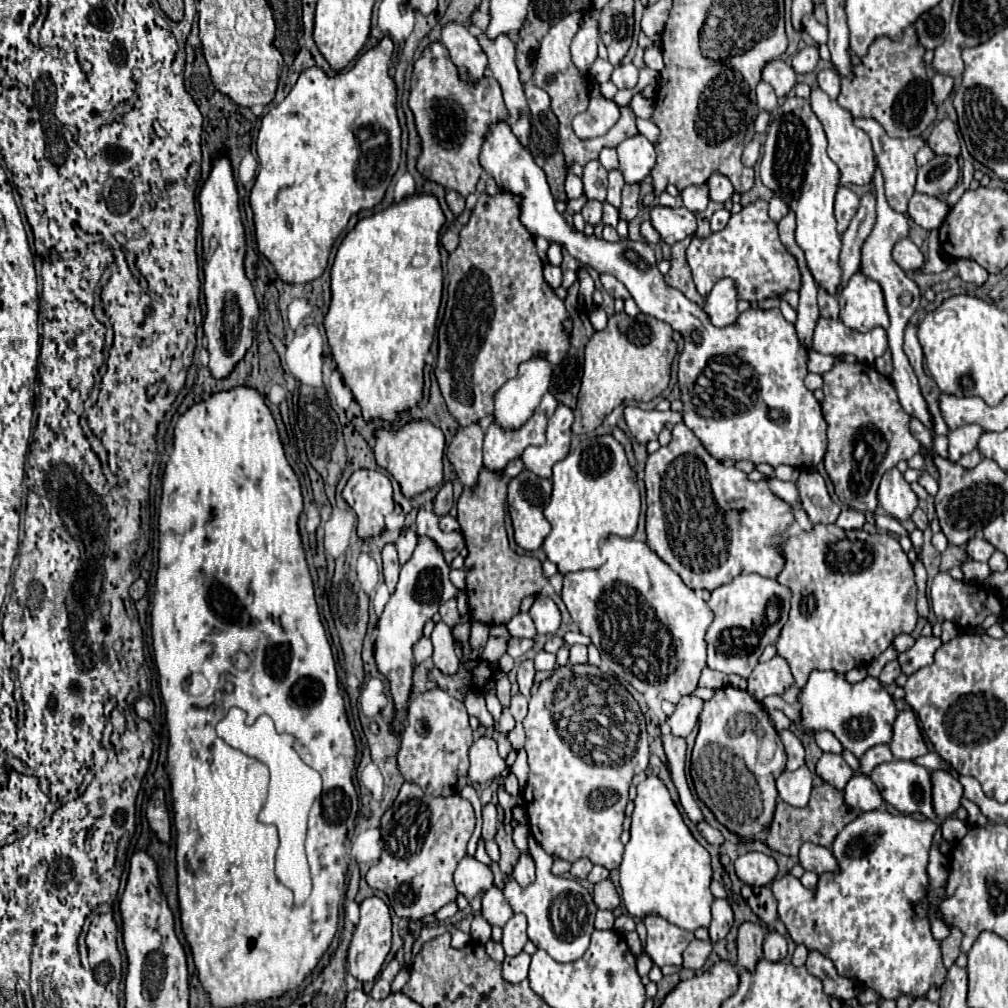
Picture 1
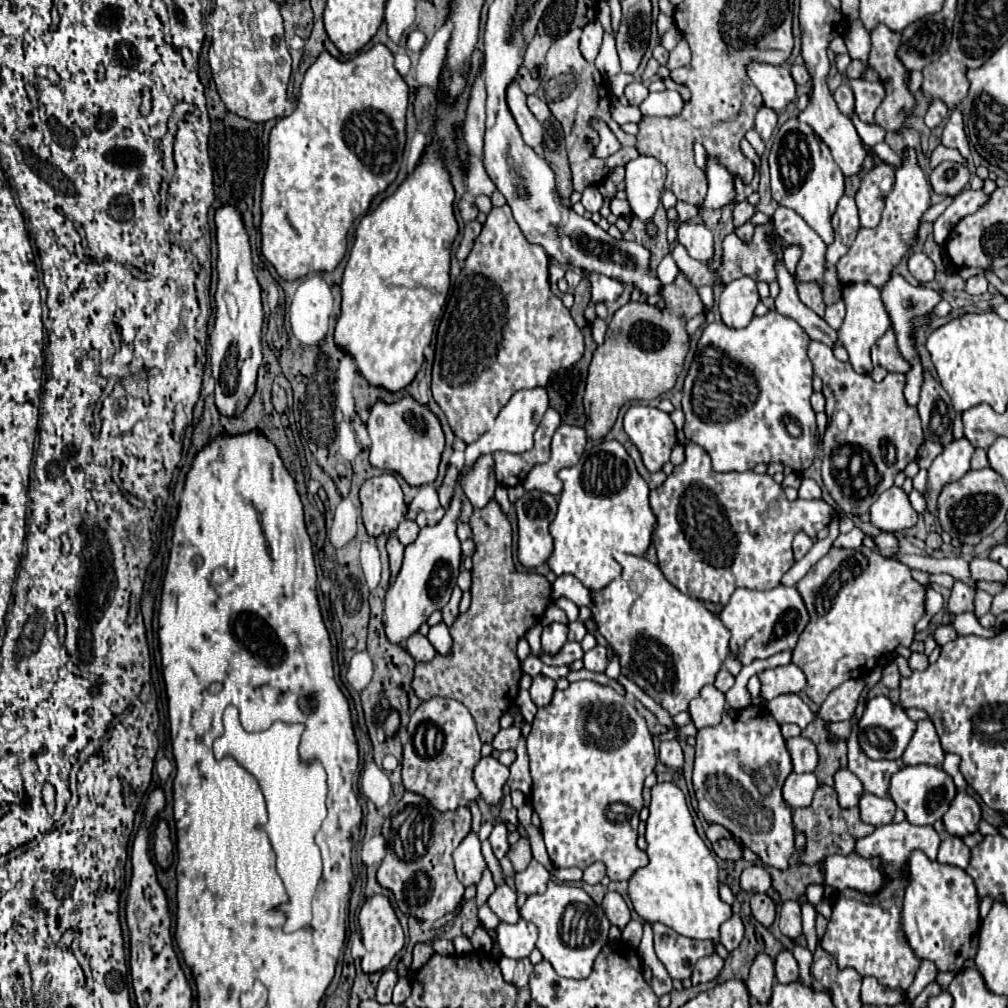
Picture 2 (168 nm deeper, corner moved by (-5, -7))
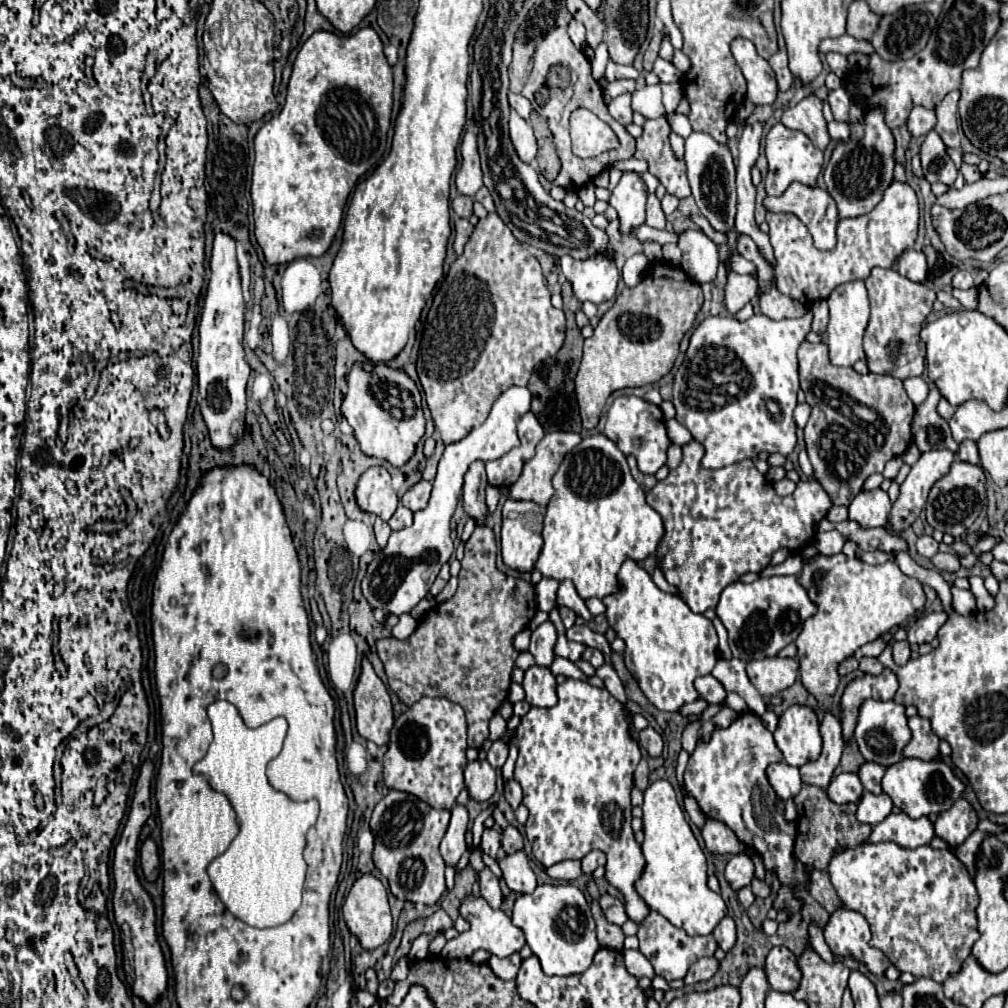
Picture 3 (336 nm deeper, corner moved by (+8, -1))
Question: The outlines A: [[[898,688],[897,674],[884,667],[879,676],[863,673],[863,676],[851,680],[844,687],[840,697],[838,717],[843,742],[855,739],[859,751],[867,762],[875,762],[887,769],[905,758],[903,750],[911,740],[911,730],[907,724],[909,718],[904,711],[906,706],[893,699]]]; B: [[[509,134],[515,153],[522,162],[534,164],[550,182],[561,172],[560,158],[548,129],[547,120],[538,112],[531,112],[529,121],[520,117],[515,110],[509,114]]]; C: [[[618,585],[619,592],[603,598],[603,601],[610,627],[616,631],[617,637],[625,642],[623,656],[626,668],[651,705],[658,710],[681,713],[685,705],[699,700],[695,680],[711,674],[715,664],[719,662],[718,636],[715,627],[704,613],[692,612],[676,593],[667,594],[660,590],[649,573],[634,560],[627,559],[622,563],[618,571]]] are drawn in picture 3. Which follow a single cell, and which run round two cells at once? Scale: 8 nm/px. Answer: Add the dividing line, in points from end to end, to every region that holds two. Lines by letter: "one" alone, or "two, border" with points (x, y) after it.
A: two, border (893, 699), (867, 699), (858, 708), (854, 738)
B: two, border (529, 121), (528, 123), (531, 126), (537, 146), (535, 161)
C: one

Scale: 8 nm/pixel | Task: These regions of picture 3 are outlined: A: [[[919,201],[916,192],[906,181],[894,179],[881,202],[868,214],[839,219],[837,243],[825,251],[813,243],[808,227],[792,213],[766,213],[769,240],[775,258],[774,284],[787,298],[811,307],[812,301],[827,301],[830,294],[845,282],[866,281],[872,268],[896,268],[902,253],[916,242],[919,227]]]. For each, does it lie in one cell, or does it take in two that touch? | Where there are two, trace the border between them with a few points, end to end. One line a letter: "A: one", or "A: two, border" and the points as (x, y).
A: one

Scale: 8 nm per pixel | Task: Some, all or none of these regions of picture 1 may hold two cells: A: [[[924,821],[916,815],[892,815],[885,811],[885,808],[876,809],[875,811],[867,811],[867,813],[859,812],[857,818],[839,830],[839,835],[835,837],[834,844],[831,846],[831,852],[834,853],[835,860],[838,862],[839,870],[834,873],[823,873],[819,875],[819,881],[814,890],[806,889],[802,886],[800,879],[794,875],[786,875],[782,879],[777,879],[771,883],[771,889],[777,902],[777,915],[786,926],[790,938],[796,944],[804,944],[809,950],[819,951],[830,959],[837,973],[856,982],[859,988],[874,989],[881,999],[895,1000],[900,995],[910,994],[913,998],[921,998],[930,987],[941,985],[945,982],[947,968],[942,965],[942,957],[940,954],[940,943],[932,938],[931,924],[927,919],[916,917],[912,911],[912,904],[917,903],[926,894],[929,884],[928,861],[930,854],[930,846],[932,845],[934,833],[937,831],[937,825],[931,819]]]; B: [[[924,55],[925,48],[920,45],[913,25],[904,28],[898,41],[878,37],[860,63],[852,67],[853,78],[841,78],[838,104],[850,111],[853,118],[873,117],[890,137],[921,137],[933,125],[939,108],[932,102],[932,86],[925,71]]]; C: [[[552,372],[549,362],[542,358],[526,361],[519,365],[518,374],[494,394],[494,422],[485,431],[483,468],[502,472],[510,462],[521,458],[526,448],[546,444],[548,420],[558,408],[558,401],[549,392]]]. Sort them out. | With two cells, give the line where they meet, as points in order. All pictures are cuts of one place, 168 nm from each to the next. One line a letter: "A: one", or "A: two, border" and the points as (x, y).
A: one
B: one
C: two, border (548, 392), (541, 397), (531, 417), (519, 428), (504, 431), (495, 423), (493, 424)

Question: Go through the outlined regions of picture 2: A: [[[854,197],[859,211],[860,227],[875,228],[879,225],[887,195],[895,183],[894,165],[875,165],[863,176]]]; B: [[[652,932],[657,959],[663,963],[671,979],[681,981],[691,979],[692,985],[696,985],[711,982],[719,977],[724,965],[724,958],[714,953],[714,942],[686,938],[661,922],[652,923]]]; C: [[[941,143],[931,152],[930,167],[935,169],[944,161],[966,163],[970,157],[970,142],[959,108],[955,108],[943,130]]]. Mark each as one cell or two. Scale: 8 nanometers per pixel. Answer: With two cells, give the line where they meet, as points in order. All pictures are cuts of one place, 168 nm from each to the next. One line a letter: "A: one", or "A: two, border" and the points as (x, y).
A: one
B: two, border (713, 953), (701, 957), (694, 964), (690, 978)
C: two, border (940, 145), (953, 147), (965, 159)

